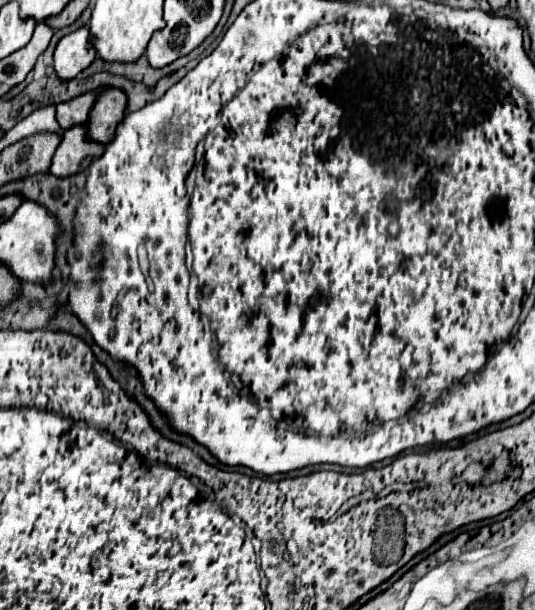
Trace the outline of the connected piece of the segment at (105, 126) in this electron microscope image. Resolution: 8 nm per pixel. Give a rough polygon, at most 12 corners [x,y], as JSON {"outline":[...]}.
{"outline":[[106,90],[88,118],[88,138],[108,144],[124,120],[128,96]]}

